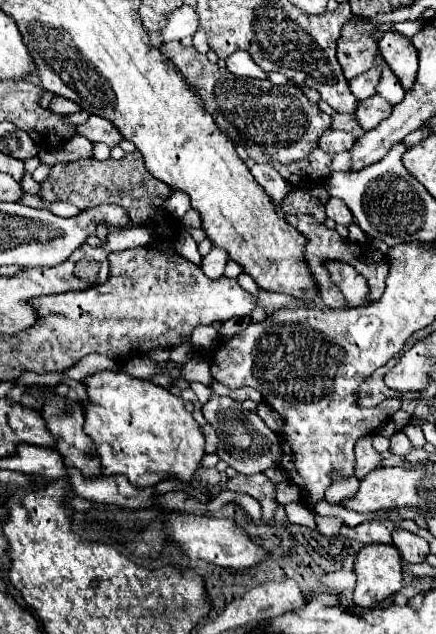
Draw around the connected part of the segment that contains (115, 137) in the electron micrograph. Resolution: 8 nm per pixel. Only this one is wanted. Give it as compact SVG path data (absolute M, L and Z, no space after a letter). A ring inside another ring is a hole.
M90 115L82 125L76 127L76 131L80 135L84 135L88 141L92 141L92 143L102 141L108 147L114 147L114 145L118 145L122 141L120 131L108 119L102 119L98 115Z

